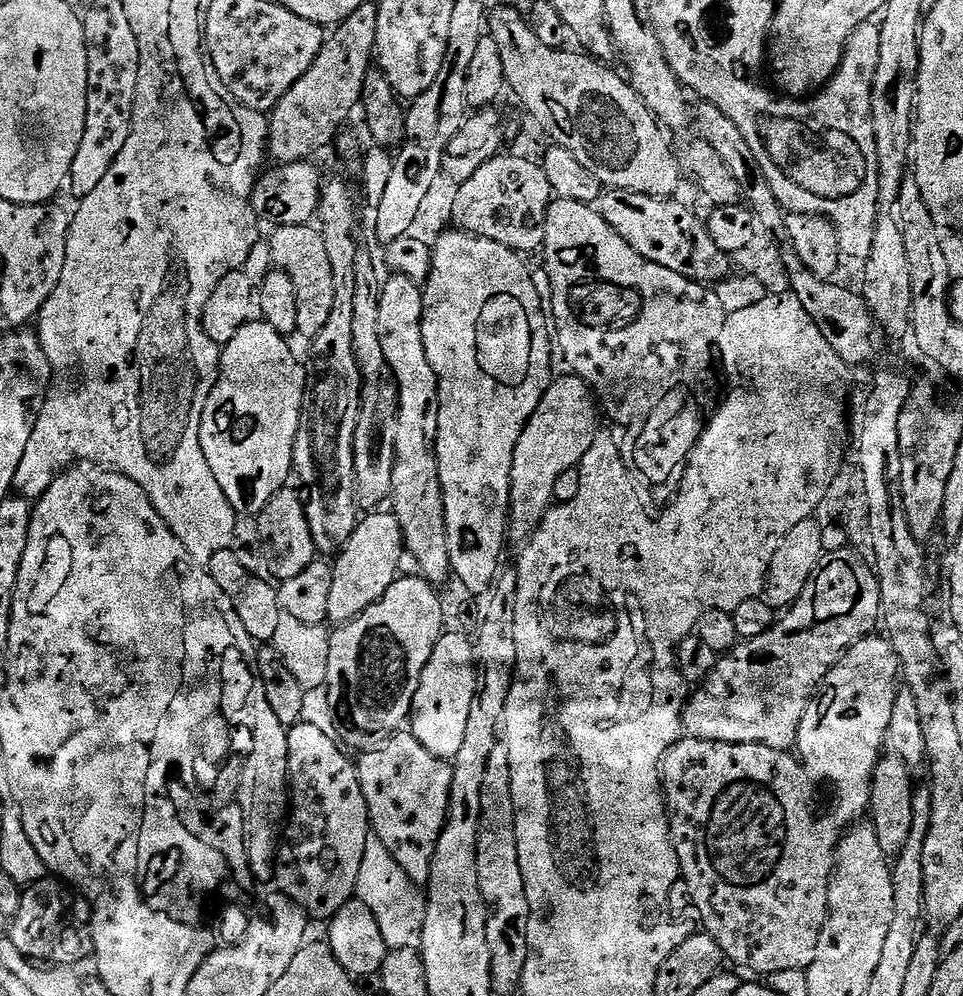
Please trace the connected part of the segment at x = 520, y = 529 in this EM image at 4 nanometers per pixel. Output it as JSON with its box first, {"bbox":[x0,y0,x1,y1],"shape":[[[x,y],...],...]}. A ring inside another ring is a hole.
{"bbox":[508,374,601,541],"shape":[[[575,374],[557,375],[546,390],[538,410],[530,418],[514,450],[512,489],[508,513],[508,536],[527,541],[554,504],[554,486],[566,470],[577,467],[581,458],[594,446],[601,431],[598,400],[587,382]]]}

